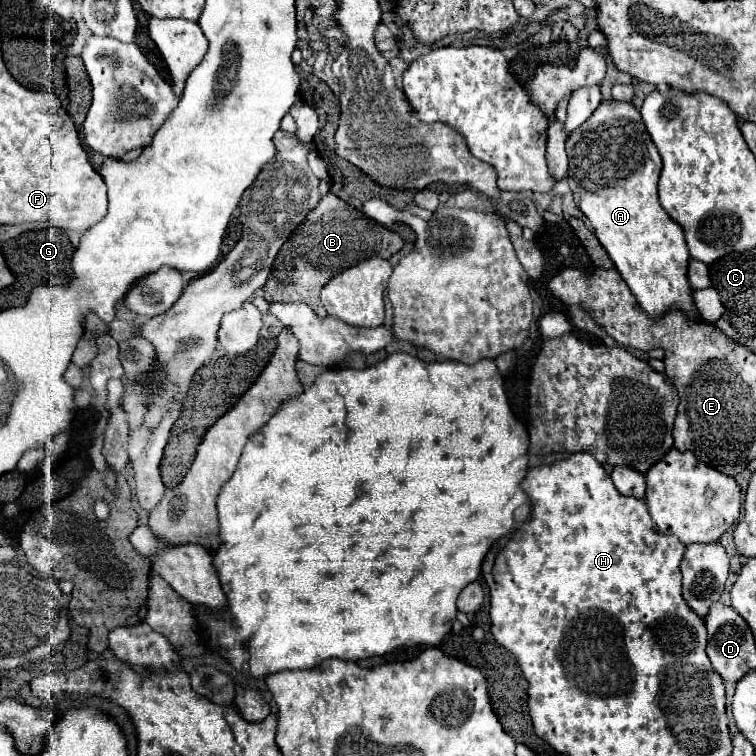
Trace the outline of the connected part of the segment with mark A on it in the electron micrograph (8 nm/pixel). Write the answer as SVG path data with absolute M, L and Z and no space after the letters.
M603 102L593 116L577 128L567 138L567 156L569 156L569 186L575 196L575 204L591 222L595 236L607 250L609 258L615 262L621 278L629 284L633 296L641 304L641 308L659 316L669 310L669 306L679 306L691 320L699 318L691 302L691 286L687 282L687 262L689 252L683 238L683 230L677 222L669 218L669 214L661 208L657 198L657 182L661 174L661 156L645 130L639 110L627 102Z

